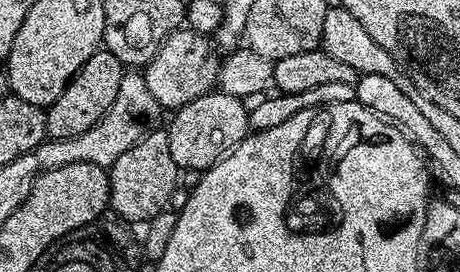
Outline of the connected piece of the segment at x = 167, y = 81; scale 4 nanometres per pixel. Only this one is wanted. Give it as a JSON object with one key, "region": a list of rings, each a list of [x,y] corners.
{"region":[[[187,25],[178,28],[166,37],[164,44],[154,53],[154,57],[145,63],[142,74],[146,89],[150,89],[154,101],[162,109],[175,109],[202,97],[217,86],[220,77],[220,60],[213,40],[207,35],[192,31]]]}

